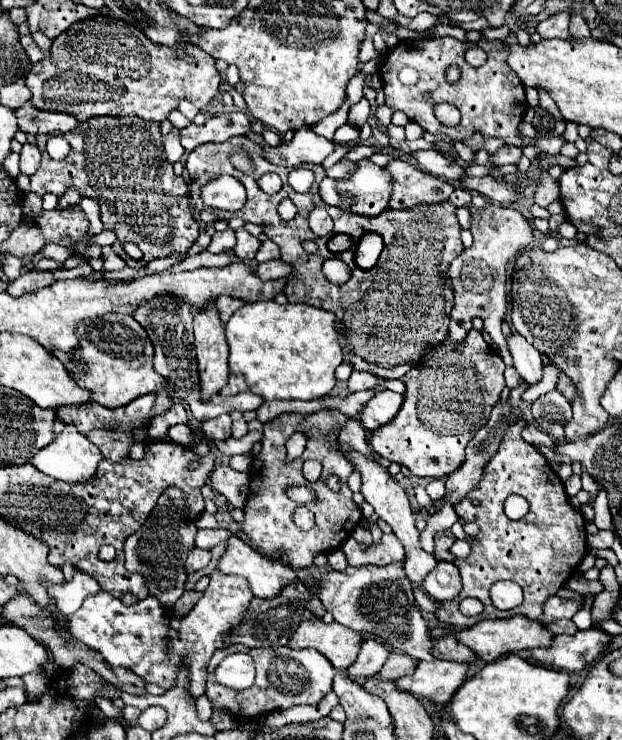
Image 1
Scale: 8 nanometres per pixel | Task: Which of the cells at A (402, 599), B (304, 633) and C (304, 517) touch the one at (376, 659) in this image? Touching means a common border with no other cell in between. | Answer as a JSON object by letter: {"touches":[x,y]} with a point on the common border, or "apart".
{"A":{"touches":[382,643]},"B":{"touches":[356,657]},"C":"apart"}

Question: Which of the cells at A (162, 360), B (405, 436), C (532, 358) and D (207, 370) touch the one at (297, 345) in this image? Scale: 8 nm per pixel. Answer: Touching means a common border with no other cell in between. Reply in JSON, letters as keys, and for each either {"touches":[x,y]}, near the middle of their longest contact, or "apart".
{"A":{"touches":[256,394]},"B":"apart","C":"apart","D":{"touches":[227,347]}}

